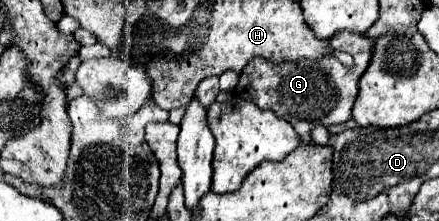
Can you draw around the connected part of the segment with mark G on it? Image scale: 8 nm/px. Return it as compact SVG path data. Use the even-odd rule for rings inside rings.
M341 31L331 39L333 51L345 51L353 57L353 65L341 65L333 55L325 55L321 59L301 59L301 61L267 61L263 57L255 57L247 63L247 67L239 75L239 83L235 93L241 99L253 101L261 109L271 109L277 117L289 121L295 131L299 133L301 141L307 145L311 143L311 129L317 125L337 125L351 119L351 109L357 97L357 85L361 75L365 73L371 53L373 41L365 35L353 35L349 31Z

